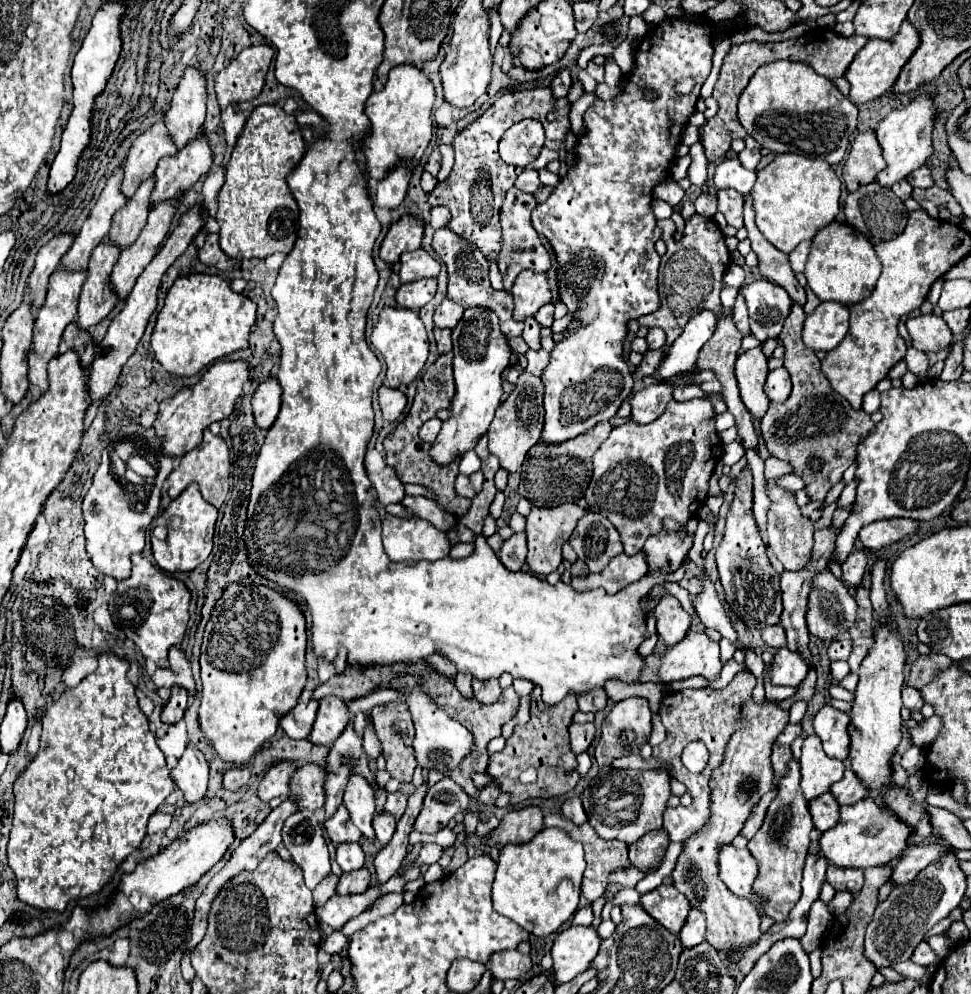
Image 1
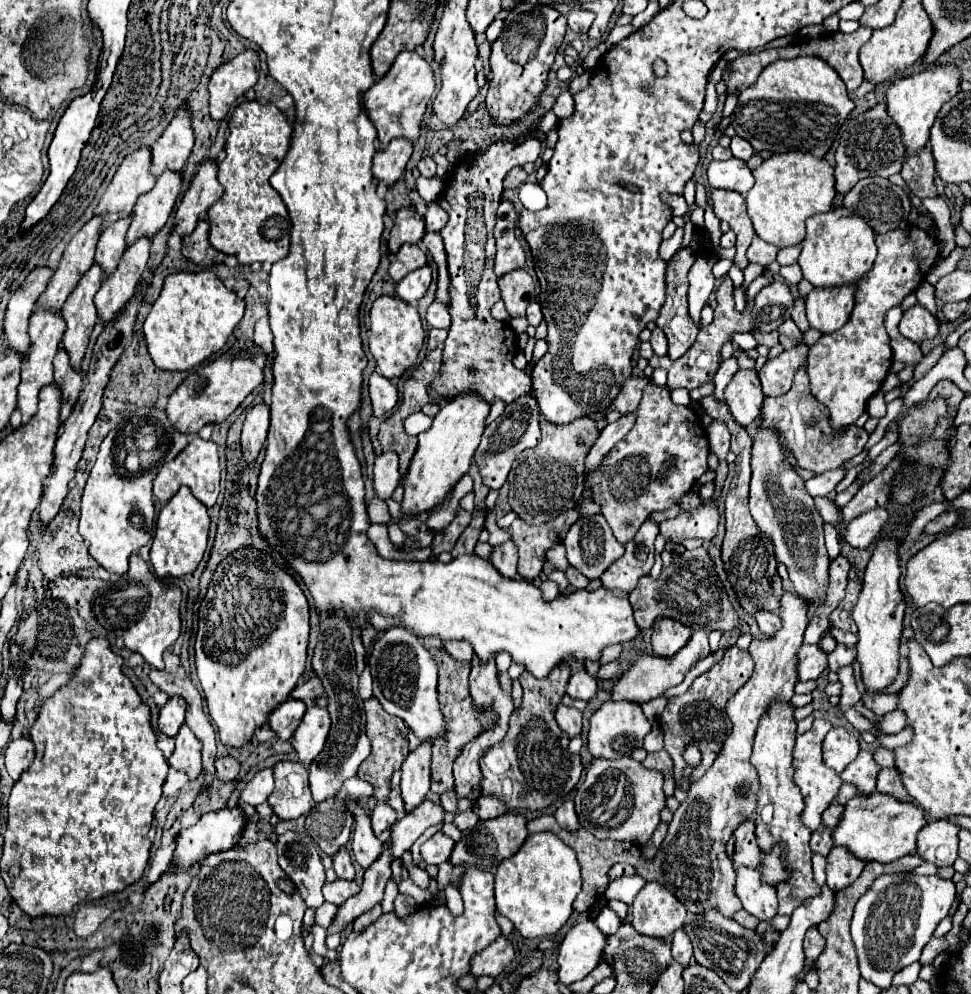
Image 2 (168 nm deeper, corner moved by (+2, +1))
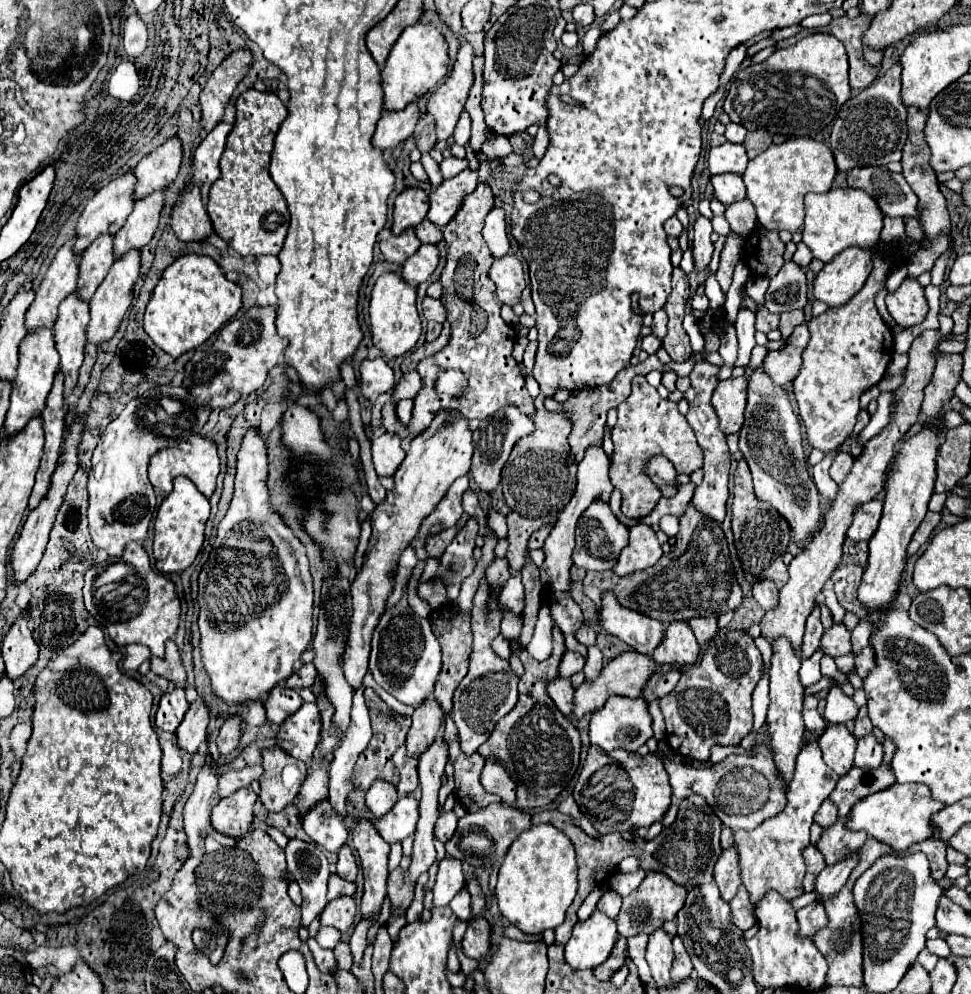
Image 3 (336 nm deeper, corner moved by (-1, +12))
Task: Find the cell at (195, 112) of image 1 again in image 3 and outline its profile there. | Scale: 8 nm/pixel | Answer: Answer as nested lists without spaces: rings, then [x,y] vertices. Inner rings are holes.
[[[177,136],[167,140],[163,146],[147,154],[135,168],[135,190],[133,198],[141,200],[153,192],[165,190],[177,176],[181,166],[181,142]]]

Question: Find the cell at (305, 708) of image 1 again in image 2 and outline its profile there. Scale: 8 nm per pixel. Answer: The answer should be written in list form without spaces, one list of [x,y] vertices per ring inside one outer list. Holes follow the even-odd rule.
[[[288,699],[270,715],[270,727],[282,741],[292,741],[294,731],[298,729],[306,713],[306,703],[298,699]]]

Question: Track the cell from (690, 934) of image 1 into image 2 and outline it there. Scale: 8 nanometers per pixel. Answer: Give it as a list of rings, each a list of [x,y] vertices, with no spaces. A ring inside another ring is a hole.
[[[684,927],[678,929],[678,931],[674,933],[674,939],[672,939],[672,957],[674,957],[682,967],[686,967],[686,965],[690,963],[690,959],[692,959],[692,951],[694,951],[694,945],[692,945],[690,935],[684,931]]]

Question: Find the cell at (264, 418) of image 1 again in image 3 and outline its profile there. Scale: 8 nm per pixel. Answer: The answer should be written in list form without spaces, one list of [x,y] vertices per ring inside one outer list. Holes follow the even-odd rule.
[[[257,430],[245,434],[237,456],[233,500],[219,522],[213,550],[199,574],[199,608],[203,664],[211,676],[213,692],[229,706],[261,698],[273,686],[287,680],[293,674],[293,664],[311,642],[313,586],[305,546],[271,506],[267,488],[267,452]]]

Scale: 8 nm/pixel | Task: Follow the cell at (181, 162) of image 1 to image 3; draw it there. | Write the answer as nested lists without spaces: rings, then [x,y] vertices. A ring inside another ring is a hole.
[[[163,192],[147,196],[147,200],[137,200],[133,212],[129,214],[123,228],[113,238],[113,256],[119,260],[125,252],[141,250],[155,234],[159,212],[163,206]]]

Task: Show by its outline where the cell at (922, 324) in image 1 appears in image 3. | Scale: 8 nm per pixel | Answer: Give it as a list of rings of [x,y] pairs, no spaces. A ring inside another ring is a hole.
[[[907,276],[895,292],[887,294],[885,304],[889,314],[895,318],[895,322],[905,328],[921,324],[929,310],[923,294],[923,286],[917,282],[917,278],[911,276]]]

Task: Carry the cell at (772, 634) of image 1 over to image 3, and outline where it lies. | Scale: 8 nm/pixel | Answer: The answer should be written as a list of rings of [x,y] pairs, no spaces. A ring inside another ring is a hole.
[[[759,580],[759,582],[755,582],[753,584],[753,596],[763,606],[763,610],[775,608],[775,600],[777,600],[775,582],[773,580]]]

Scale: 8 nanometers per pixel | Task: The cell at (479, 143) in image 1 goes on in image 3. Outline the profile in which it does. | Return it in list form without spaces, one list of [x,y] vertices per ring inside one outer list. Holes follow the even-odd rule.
[[[477,184],[475,192],[465,196],[463,206],[455,214],[455,218],[443,228],[443,236],[447,242],[447,264],[441,274],[441,286],[443,286],[441,302],[447,310],[447,320],[451,322],[451,338],[443,350],[423,358],[417,364],[417,372],[421,376],[423,386],[413,398],[413,414],[411,414],[411,422],[407,424],[409,436],[413,438],[419,436],[431,424],[431,420],[437,416],[441,408],[457,410],[467,420],[473,418],[483,420],[505,406],[515,406],[525,416],[535,414],[533,398],[527,392],[525,380],[521,376],[521,368],[511,356],[513,344],[517,340],[517,332],[513,326],[503,322],[501,318],[503,304],[495,296],[495,284],[487,280],[487,268],[491,268],[493,256],[487,252],[483,244],[481,228],[491,208],[493,208],[493,192],[485,184]],[[439,368],[449,368],[449,370],[439,372]],[[457,368],[463,368],[467,376]],[[435,372],[439,372],[437,380],[435,380]],[[467,378],[471,380],[471,392],[467,392],[469,388]],[[431,384],[435,384],[437,394],[447,394],[451,398],[463,396],[463,400],[447,400],[447,396],[435,396],[435,392],[431,392]]]

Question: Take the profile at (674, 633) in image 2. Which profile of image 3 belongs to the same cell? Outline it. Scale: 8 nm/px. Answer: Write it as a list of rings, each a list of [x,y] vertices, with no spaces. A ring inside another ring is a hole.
[[[671,622],[665,630],[663,644],[655,648],[653,660],[657,664],[675,664],[679,670],[697,662],[701,646],[697,644],[687,622]]]

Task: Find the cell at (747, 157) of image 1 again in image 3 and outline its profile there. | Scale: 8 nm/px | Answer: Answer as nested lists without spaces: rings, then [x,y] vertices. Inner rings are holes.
[[[729,122],[729,124],[727,124],[727,130],[725,130],[725,138],[727,138],[729,142],[741,144],[741,142],[745,140],[745,134],[747,134],[747,130],[745,130],[743,126],[739,126],[739,124],[733,124],[733,122]]]

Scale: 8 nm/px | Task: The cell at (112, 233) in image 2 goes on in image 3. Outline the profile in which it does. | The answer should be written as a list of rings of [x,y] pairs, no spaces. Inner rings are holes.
[[[99,236],[79,260],[79,278],[77,278],[77,296],[85,302],[91,300],[97,284],[103,282],[111,264],[113,264],[113,236]]]

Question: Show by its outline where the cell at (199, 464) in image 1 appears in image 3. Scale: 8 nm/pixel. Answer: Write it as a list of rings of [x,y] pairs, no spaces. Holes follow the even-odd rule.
[[[195,434],[191,436],[187,442],[179,442],[177,446],[169,446],[169,448],[161,448],[157,450],[151,460],[149,460],[149,482],[153,484],[153,488],[159,488],[161,492],[169,494],[171,486],[173,486],[173,478],[177,476],[187,476],[197,490],[203,496],[211,496],[215,492],[215,480],[219,474],[219,456],[217,456],[217,446],[215,442]]]

